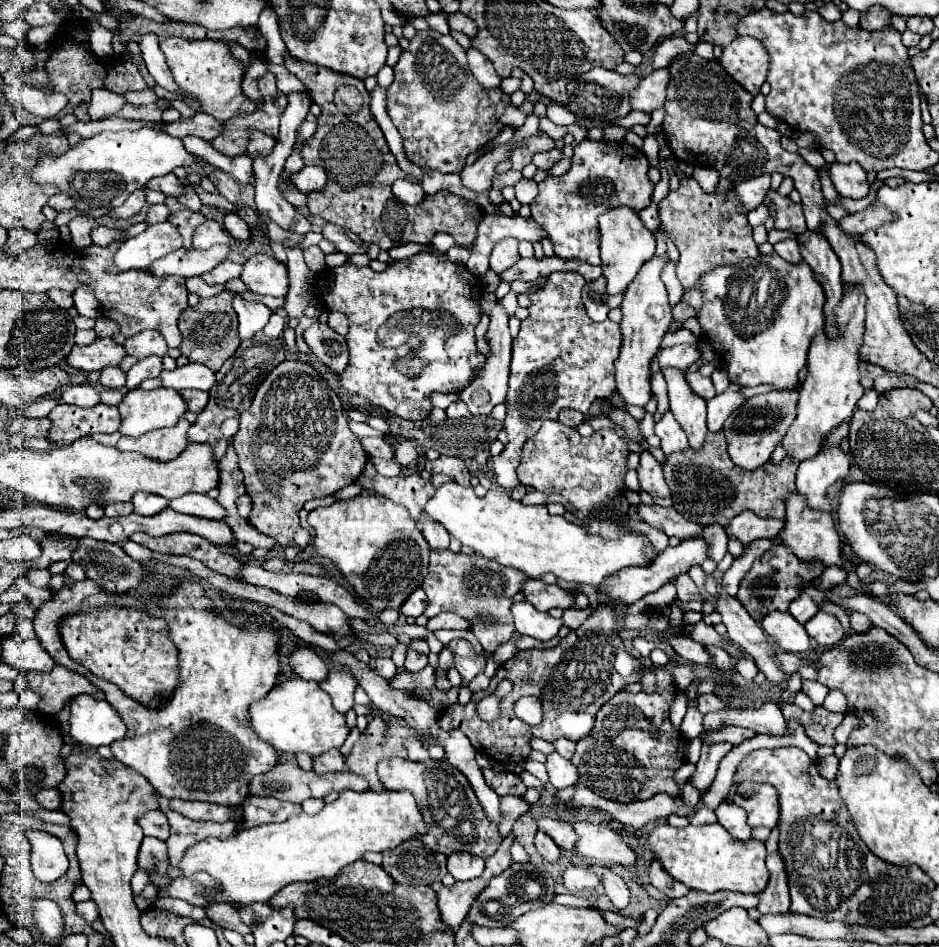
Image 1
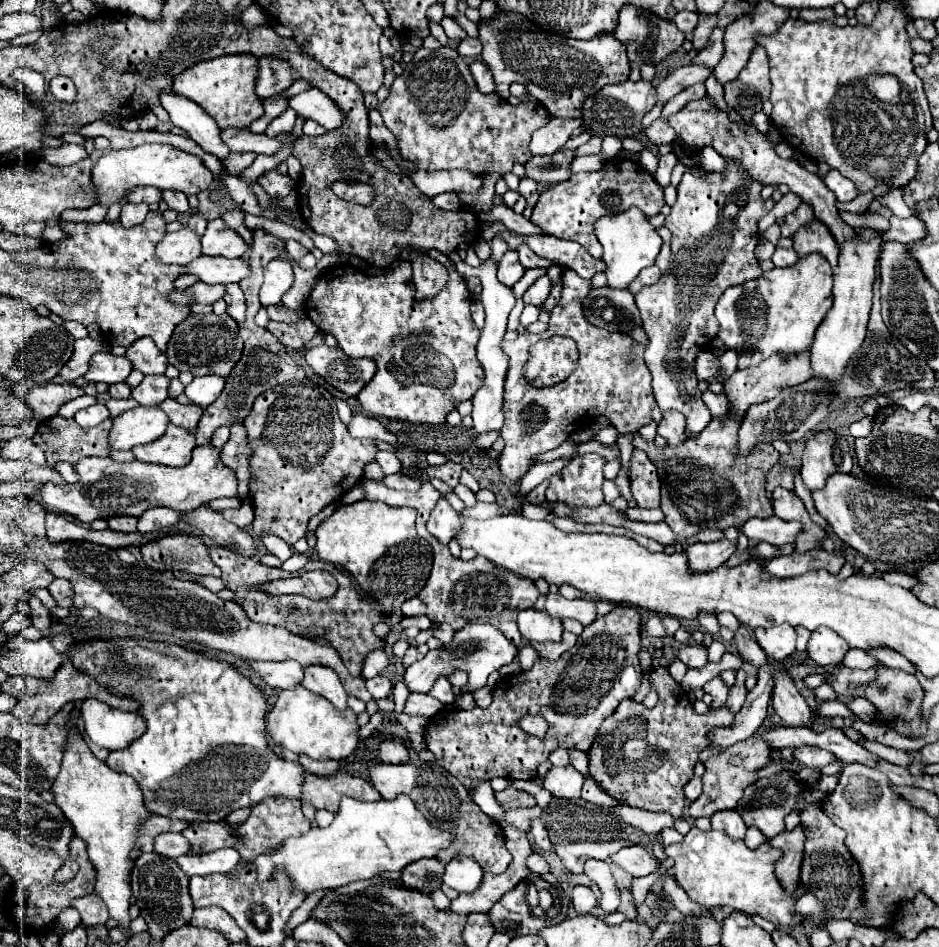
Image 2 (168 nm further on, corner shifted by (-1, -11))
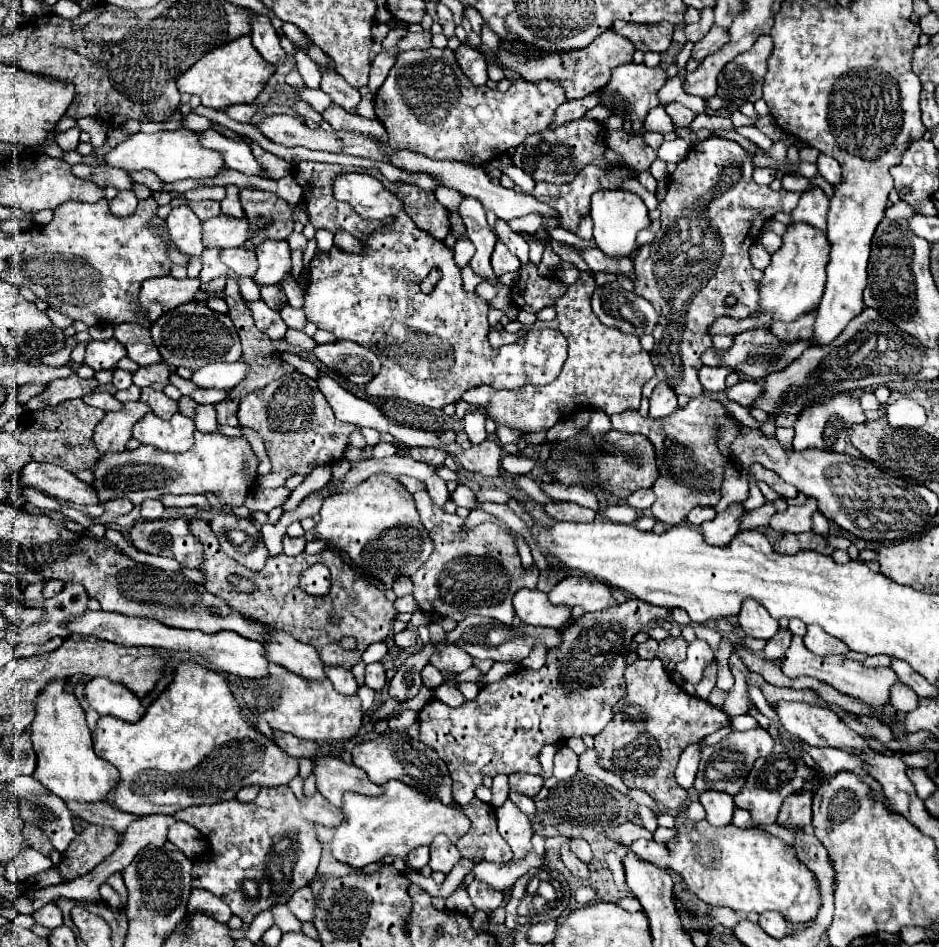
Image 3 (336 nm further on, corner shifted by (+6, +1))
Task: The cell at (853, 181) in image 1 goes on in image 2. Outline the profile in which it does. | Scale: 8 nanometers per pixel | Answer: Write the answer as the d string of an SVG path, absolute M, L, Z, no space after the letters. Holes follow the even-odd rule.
M830 169L824 175L824 183L836 195L838 201L852 201L856 197L856 185L852 181L848 181L846 177L842 177L836 169Z

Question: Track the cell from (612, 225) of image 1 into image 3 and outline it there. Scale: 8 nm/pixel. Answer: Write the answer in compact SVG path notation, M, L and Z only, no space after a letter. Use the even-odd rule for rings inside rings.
M597 191L591 197L591 219L595 223L593 239L597 247L609 257L631 257L637 249L637 233L651 225L647 207L639 195L631 191Z

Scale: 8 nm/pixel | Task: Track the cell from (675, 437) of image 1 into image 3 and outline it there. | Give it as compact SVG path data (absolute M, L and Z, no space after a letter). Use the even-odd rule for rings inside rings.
M659 383L653 391L653 395L649 397L649 415L655 419L663 419L669 417L677 411L677 395L673 395L673 391L669 391L669 387L665 387L665 383Z

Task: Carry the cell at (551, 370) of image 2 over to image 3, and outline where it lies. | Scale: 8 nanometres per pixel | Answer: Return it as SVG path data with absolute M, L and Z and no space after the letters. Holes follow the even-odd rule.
M403 211L393 223L373 231L373 235L363 243L363 251L359 255L345 253L337 247L333 247L329 253L317 251L309 265L303 311L307 315L307 321L315 323L319 329L331 331L337 339L349 339L361 343L363 347L371 347L371 351L379 355L381 371L365 385L365 393L369 397L397 397L431 409L443 409L447 403L457 403L463 391L481 383L489 383L493 387L547 385L561 373L561 367L567 359L567 339L561 331L551 327L529 329L525 335L519 337L519 341L505 345L499 351L493 349L487 341L487 301L477 297L475 293L463 291L461 269L453 261L453 249L449 249L443 241L433 239L429 233L417 229ZM429 265L439 265L443 275L435 285L433 293L425 295L421 293L419 283L421 277L429 275ZM393 327L403 329L403 337L409 339L407 343L413 343L415 351L411 347L389 349L387 339ZM405 329L409 333L405 333ZM411 333L417 333L413 341ZM419 335L427 339L419 341Z

